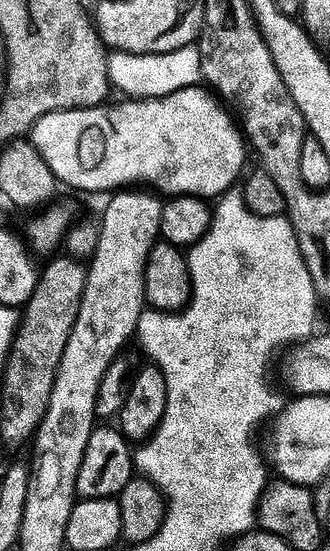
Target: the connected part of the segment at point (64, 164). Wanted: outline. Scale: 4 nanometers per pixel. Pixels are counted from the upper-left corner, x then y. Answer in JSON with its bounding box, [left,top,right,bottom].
[30,88,246,199]

